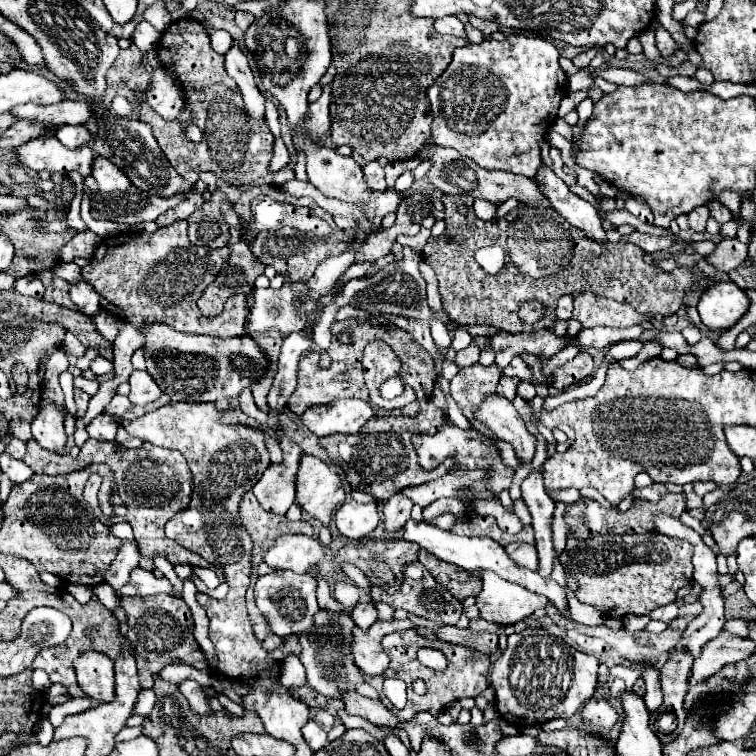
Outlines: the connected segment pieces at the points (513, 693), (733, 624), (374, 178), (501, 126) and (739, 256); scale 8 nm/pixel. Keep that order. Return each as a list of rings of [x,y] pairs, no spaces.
[[[526,628],[518,634],[510,634],[508,648],[496,658],[490,670],[490,686],[494,688],[496,694],[496,710],[506,722],[518,726],[544,724],[552,718],[570,718],[580,710],[580,706],[584,706],[584,702],[588,702],[588,698],[594,696],[596,672],[598,672],[596,656],[578,652],[558,636],[544,634],[544,630],[532,630],[532,628]]]
[[[726,620],[722,634],[732,634],[732,636],[748,636],[748,626],[744,620]]]
[[[378,160],[368,162],[362,170],[364,170],[364,180],[366,180],[366,184],[370,186],[370,190],[384,192],[384,190],[388,188],[388,186],[386,186],[386,180],[384,180],[384,168],[380,166]]]
[[[524,34],[510,36],[504,42],[484,40],[482,44],[456,48],[450,66],[428,88],[428,100],[434,114],[432,140],[458,150],[486,170],[504,170],[534,178],[542,164],[540,142],[544,140],[550,122],[556,120],[558,106],[566,94],[568,76],[560,68],[558,58],[558,48],[550,40],[528,38]]]
[[[724,238],[716,246],[716,250],[710,256],[706,256],[704,260],[720,272],[730,272],[730,270],[738,268],[746,258],[748,258],[746,244],[742,244],[738,238]]]

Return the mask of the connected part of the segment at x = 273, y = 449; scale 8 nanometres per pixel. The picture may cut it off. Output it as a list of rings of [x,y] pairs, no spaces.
[[[265,432],[265,436],[266,436],[266,448],[269,451],[271,463],[274,464],[281,463],[283,460],[283,455],[281,448],[279,446],[279,441],[269,436],[267,432]]]

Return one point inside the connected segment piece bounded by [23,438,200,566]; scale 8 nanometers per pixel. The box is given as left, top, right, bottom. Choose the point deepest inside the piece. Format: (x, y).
(156, 484)

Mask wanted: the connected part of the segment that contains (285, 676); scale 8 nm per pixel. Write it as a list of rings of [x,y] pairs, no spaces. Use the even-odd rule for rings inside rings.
[[[288,654],[288,658],[282,662],[282,666],[280,666],[280,684],[288,686],[288,688],[298,688],[298,686],[306,684],[304,666],[300,664],[296,654]]]

